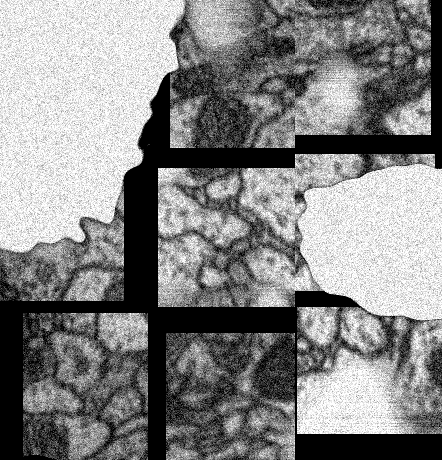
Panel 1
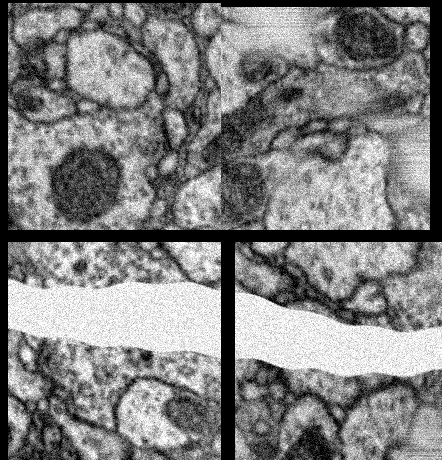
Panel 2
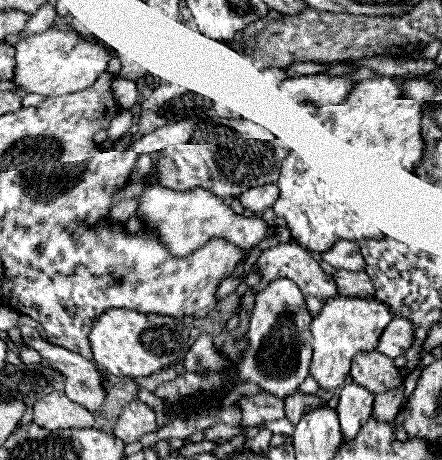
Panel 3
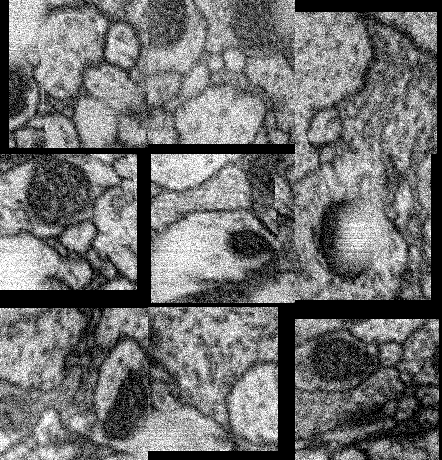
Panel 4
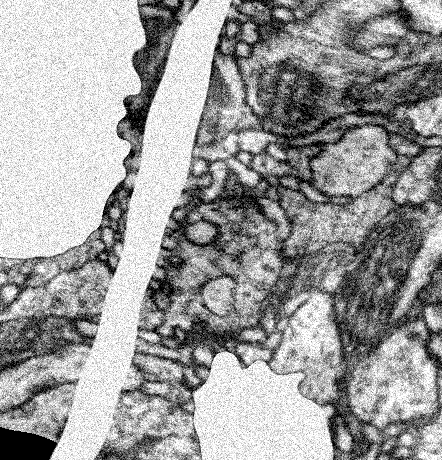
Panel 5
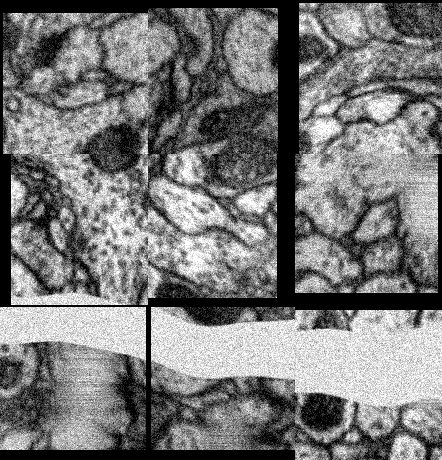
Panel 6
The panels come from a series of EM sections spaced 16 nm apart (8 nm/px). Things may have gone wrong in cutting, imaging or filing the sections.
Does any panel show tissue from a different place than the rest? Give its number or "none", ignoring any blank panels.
5

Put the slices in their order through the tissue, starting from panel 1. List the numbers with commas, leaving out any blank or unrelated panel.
1, 2, 3, 4, 6

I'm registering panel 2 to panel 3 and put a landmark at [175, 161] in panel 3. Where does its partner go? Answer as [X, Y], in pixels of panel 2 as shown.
[186, 206]

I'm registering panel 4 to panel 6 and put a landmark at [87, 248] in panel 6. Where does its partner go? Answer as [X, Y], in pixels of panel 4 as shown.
[162, 340]

